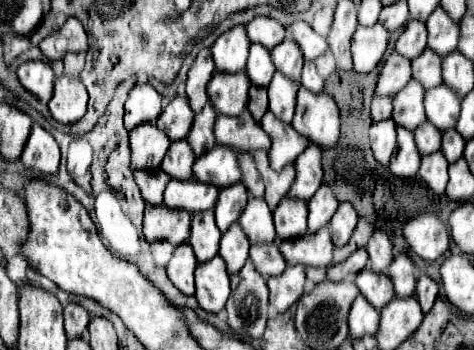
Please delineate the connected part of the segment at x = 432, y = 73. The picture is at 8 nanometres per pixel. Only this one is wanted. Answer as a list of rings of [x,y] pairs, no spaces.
[[[425,48],[425,52],[421,56],[411,60],[411,64],[413,64],[413,78],[417,82],[421,82],[427,90],[439,86],[443,82],[441,80],[441,60],[443,60],[443,56],[439,56],[431,48]]]

